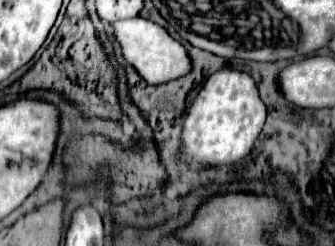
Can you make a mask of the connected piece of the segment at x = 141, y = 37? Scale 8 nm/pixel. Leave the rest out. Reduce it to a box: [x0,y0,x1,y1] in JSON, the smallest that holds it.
[113,17,193,85]

